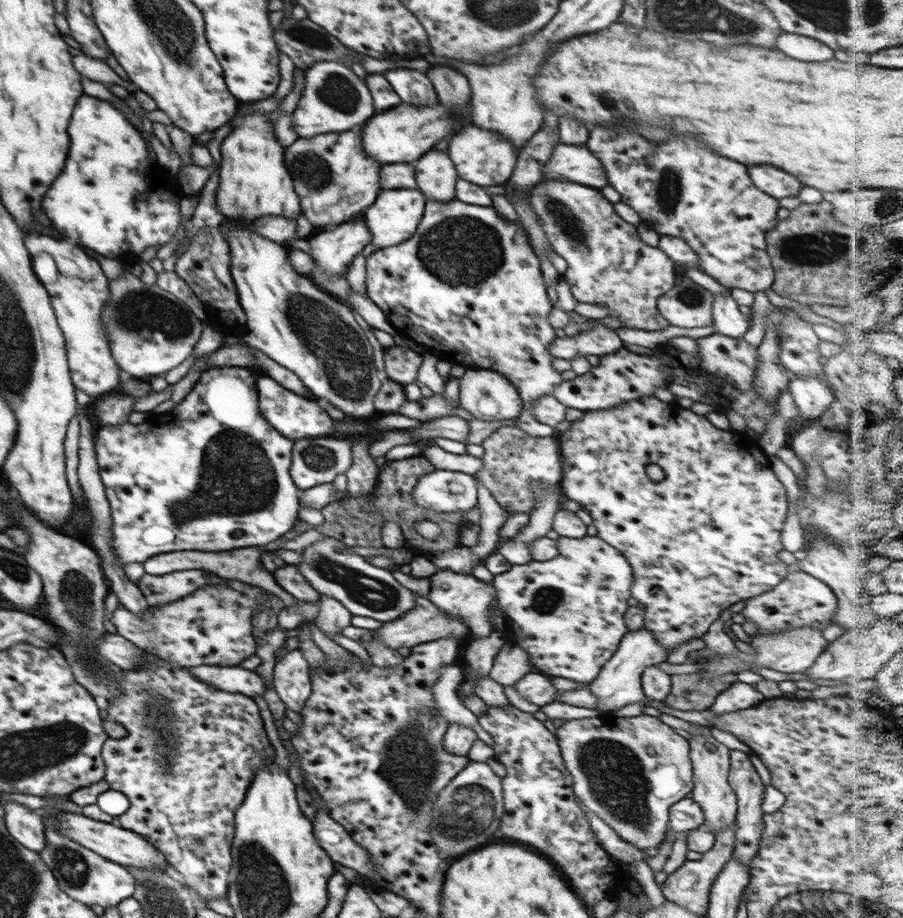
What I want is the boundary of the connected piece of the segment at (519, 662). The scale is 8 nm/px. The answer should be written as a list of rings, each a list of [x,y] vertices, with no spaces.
[[[504,643],[500,652],[495,656],[493,667],[489,670],[488,676],[498,684],[512,686],[525,674],[535,672],[529,654],[519,646],[512,646]]]

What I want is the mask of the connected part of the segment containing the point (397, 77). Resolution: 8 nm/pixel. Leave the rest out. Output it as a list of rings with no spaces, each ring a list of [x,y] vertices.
[[[396,68],[396,70],[388,70],[384,76],[404,102],[414,106],[436,104],[436,92],[432,88],[432,82],[422,72]]]

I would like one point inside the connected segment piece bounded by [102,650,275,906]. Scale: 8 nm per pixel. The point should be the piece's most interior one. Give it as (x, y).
(189, 755)

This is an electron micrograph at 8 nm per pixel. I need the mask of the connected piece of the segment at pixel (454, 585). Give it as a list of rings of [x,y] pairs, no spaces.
[[[438,570],[436,574],[430,575],[429,579],[430,592],[427,598],[442,610],[442,613],[462,619],[470,627],[470,631],[480,638],[486,638],[494,631],[488,618],[490,602],[497,596],[493,584],[488,585],[474,575],[460,574],[451,570]]]

